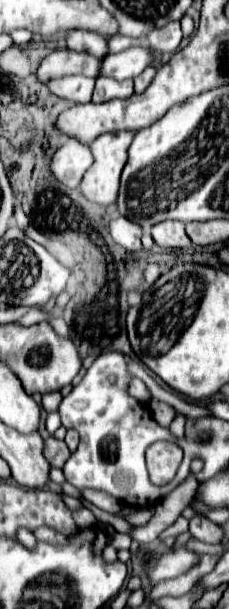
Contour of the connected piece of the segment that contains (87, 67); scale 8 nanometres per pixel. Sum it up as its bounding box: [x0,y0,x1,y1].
[39,49,103,81]

